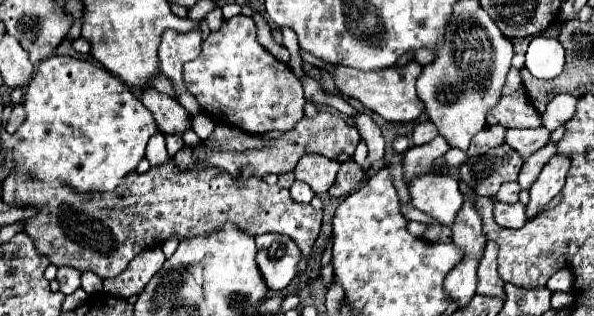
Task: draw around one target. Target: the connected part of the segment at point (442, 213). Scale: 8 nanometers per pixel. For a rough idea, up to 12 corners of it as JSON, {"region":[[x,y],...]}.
{"region":[[457,179],[409,181],[411,205],[451,227],[463,205]]}

